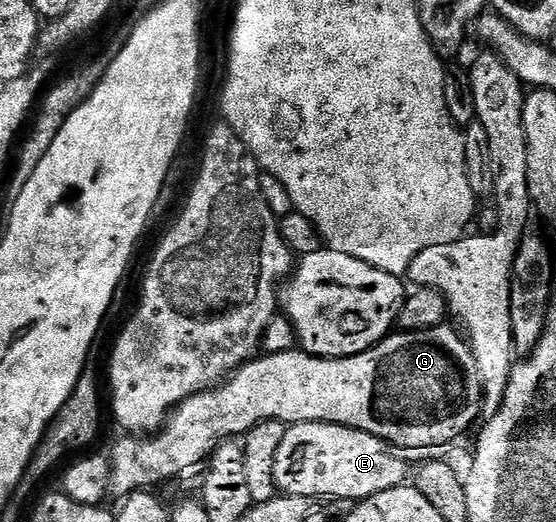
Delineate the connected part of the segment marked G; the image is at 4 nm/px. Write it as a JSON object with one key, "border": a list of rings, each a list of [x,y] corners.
{"border":[[[439,326],[429,328],[423,332],[403,332],[395,331],[386,337],[385,340],[375,344],[367,352],[361,352],[358,356],[345,356],[339,360],[325,360],[323,356],[310,356],[301,350],[293,350],[284,353],[262,354],[249,364],[243,365],[217,388],[202,392],[199,396],[193,396],[185,404],[174,409],[170,413],[165,424],[160,431],[153,433],[149,438],[122,438],[114,448],[114,453],[109,453],[110,461],[110,491],[109,495],[125,498],[133,496],[136,492],[154,490],[157,484],[166,484],[169,480],[174,480],[177,476],[185,474],[189,468],[194,468],[198,463],[201,465],[211,454],[218,449],[219,444],[233,441],[235,438],[245,437],[247,432],[252,431],[258,424],[267,424],[273,420],[287,426],[292,424],[339,424],[345,428],[355,428],[360,432],[367,432],[376,438],[380,438],[385,444],[393,446],[395,449],[402,448],[438,448],[441,444],[450,444],[457,436],[462,436],[474,424],[474,419],[479,419],[482,410],[482,388],[478,384],[478,373],[474,370],[474,356],[471,355],[467,341],[453,327]]]}

